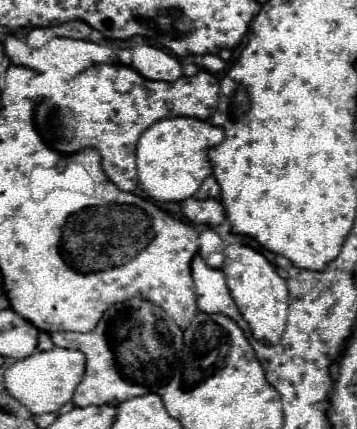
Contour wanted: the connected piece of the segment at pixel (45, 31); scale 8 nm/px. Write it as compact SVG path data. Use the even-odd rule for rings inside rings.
M35 28L35 30L31 30L31 34L27 36L27 44L31 46L31 48L41 48L47 40L51 40L51 38L55 38L55 36L59 36L59 28Z

